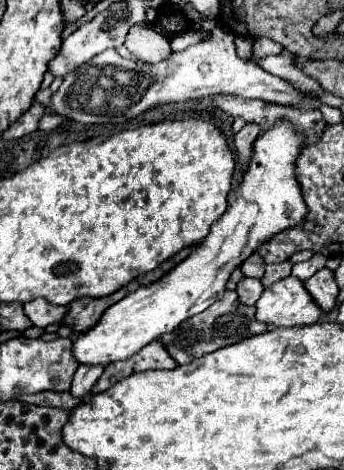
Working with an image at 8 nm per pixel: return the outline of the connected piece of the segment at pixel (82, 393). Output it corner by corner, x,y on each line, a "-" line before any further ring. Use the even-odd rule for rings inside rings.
79,365
75,375
73,375
73,385
71,385
71,395
85,399
91,395
93,385
101,377
103,367
101,365

